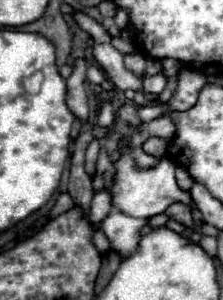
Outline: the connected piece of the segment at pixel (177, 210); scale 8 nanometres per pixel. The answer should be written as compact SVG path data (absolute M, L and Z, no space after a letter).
M170 204L170 206L168 206L168 212L164 212L164 214L170 216L172 220L184 224L184 228L188 228L188 230L194 228L194 220L192 220L190 206L188 206L188 204Z

